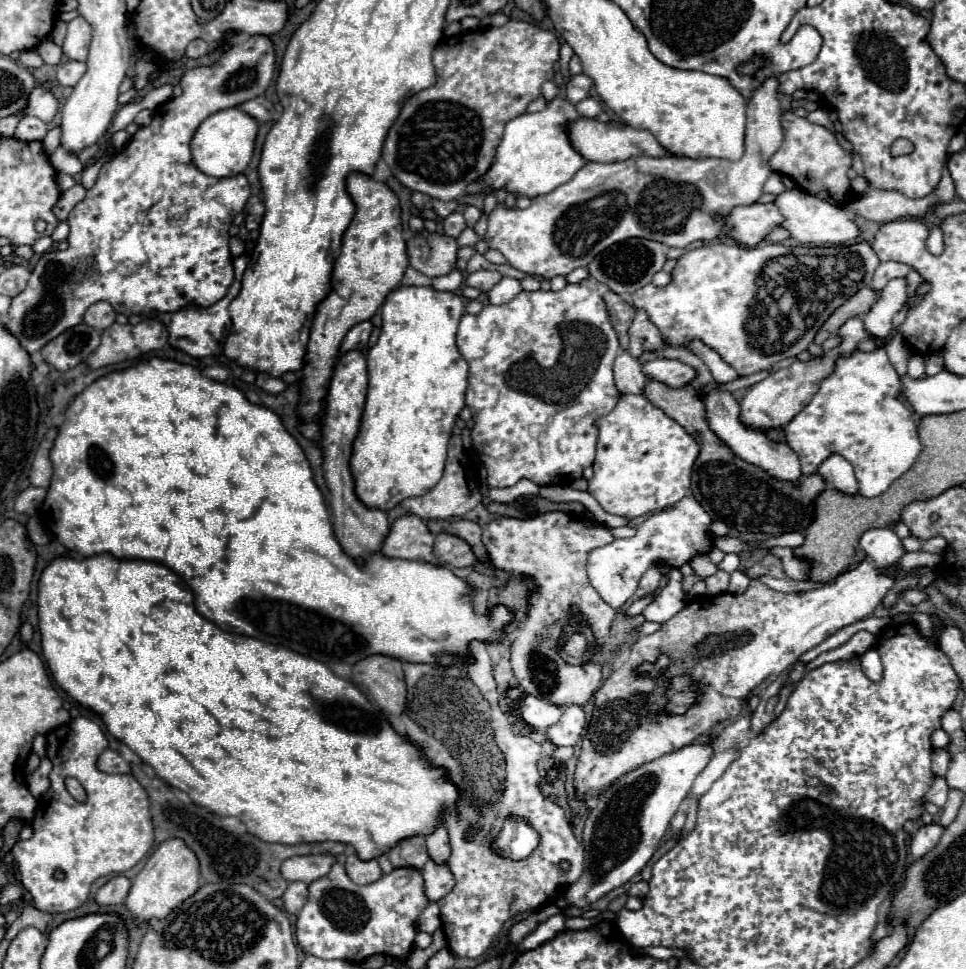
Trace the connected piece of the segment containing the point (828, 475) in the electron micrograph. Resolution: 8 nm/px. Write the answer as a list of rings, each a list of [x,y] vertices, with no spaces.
[[[831,454],[819,466],[819,474],[835,490],[843,490],[845,494],[855,494],[857,492],[857,480],[855,480],[855,474],[853,474],[853,466],[839,454]]]

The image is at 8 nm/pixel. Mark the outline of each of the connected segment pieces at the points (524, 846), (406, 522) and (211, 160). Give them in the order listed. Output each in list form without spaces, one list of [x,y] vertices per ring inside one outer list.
[[[515,816],[503,822],[503,828],[491,842],[491,850],[497,856],[511,860],[529,858],[537,846],[539,846],[537,830],[525,818],[515,818]]]
[[[405,514],[391,524],[381,552],[389,558],[425,560],[431,564],[439,564],[433,556],[433,540],[435,536],[429,532],[425,520],[415,514]]]
[[[227,108],[227,110],[211,114],[207,120],[201,122],[199,130],[195,132],[191,140],[191,152],[193,152],[195,166],[203,174],[217,176],[217,178],[241,174],[253,158],[257,128],[259,128],[257,120],[251,118],[247,112],[243,112],[241,108]]]

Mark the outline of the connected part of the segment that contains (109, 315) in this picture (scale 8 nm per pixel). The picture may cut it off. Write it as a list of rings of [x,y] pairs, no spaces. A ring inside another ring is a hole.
[[[95,302],[85,312],[85,324],[91,328],[105,330],[113,322],[115,322],[115,310],[111,308],[109,302]]]

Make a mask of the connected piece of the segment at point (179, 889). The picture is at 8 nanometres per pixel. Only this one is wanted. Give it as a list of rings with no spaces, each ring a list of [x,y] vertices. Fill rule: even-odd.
[[[171,838],[159,844],[159,848],[149,856],[143,870],[133,878],[125,906],[131,912],[131,916],[137,918],[135,924],[147,924],[153,918],[163,920],[183,900],[191,898],[191,894],[195,894],[199,886],[201,886],[201,872],[197,856],[191,850],[187,850],[187,846],[183,846],[183,840]]]

